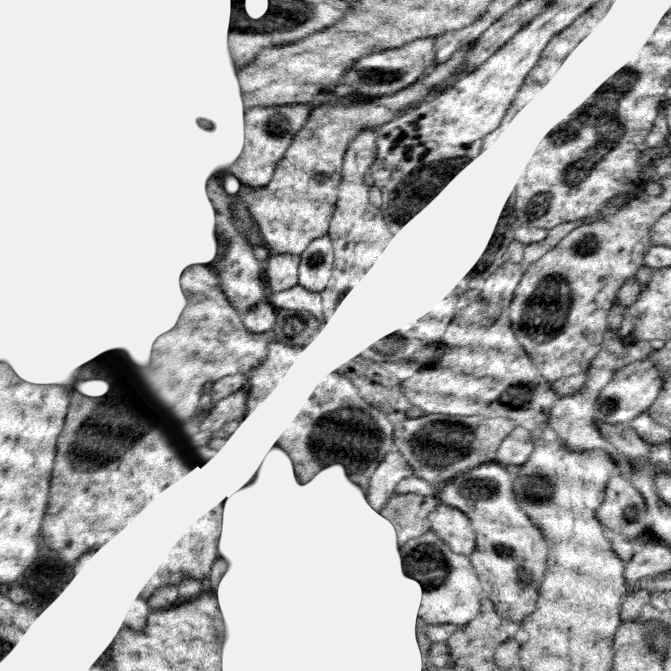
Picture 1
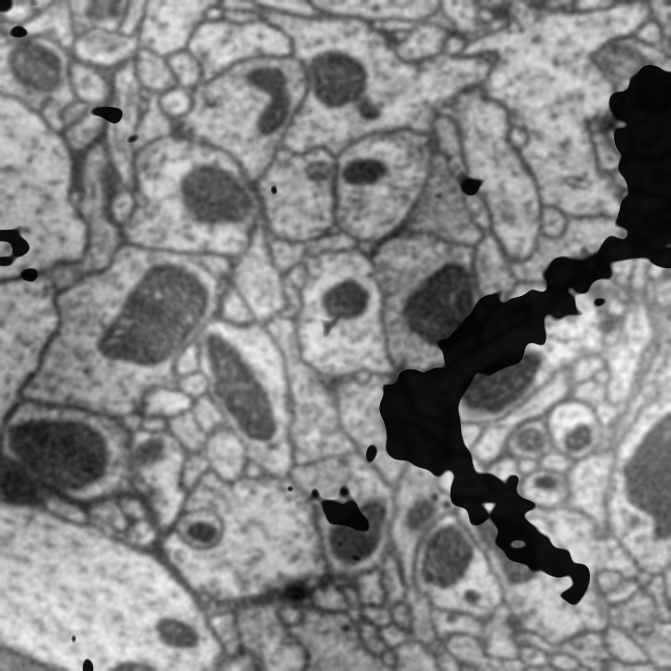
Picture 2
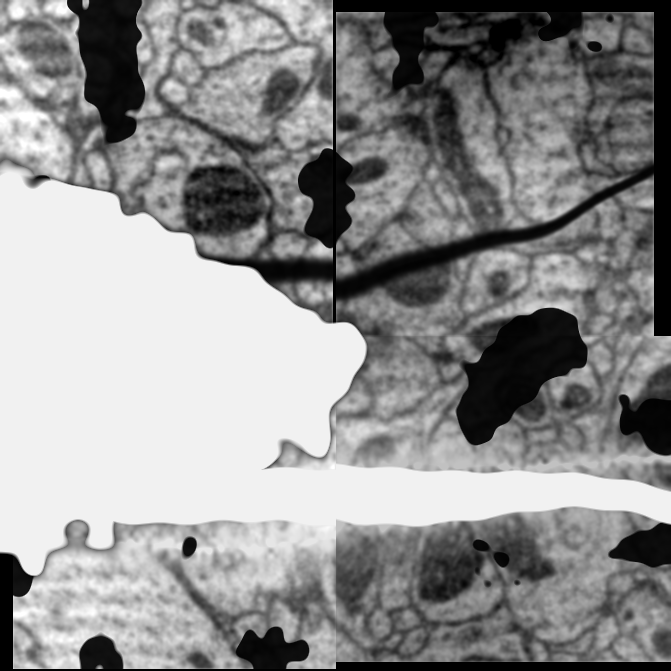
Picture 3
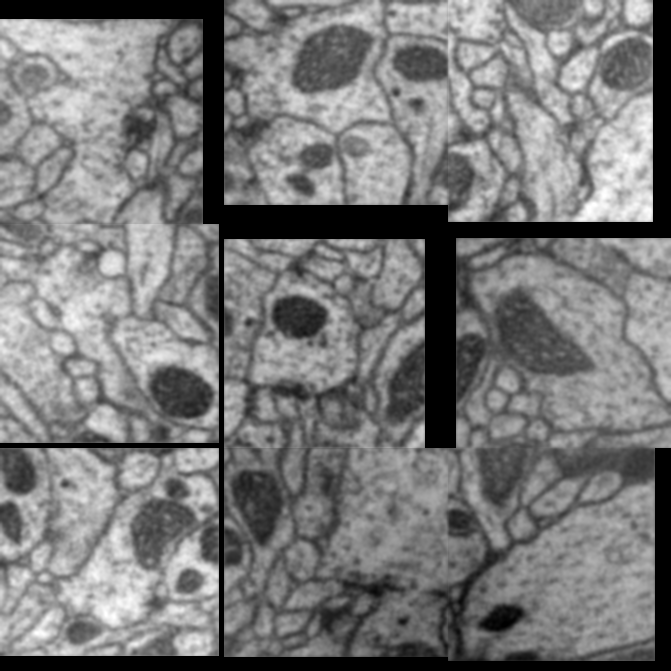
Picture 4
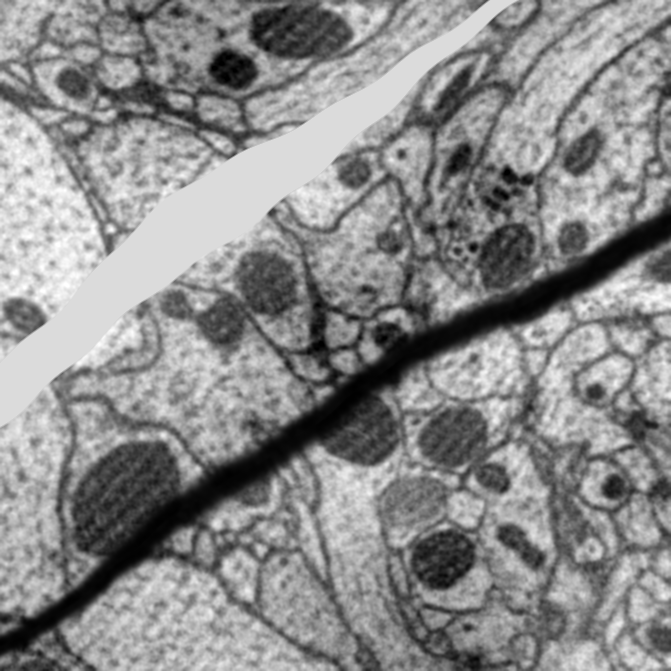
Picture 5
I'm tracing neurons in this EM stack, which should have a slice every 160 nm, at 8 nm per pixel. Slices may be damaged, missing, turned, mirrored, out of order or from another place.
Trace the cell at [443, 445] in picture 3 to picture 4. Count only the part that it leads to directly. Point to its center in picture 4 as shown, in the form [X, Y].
[200, 454]

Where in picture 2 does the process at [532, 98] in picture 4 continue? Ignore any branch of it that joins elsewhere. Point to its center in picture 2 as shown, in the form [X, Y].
[97, 172]

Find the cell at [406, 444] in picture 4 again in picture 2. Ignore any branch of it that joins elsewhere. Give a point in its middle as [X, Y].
[227, 454]

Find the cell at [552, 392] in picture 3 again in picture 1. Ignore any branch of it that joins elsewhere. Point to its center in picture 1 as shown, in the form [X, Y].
[631, 391]

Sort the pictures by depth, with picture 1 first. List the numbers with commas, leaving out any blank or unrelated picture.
1, 5, 3, 2, 4

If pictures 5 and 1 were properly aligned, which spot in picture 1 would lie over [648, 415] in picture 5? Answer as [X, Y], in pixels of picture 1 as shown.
[657, 440]

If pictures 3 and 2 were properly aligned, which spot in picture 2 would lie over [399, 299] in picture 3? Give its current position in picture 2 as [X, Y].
[428, 339]

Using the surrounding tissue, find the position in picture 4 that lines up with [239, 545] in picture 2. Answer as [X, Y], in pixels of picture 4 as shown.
[431, 531]

